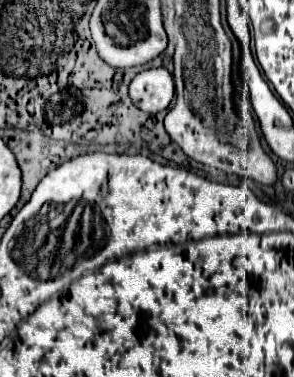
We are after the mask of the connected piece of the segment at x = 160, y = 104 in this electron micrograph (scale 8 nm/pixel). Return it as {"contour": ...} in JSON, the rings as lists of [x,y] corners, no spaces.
{"contour":[[[165,67],[145,69],[131,81],[129,95],[139,109],[147,113],[159,113],[169,107],[175,95],[173,75]]]}

